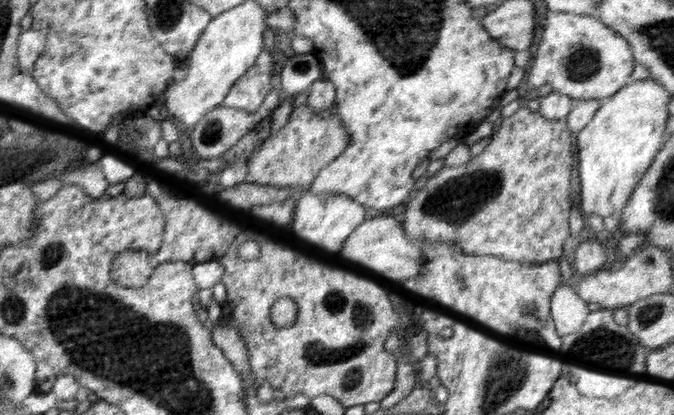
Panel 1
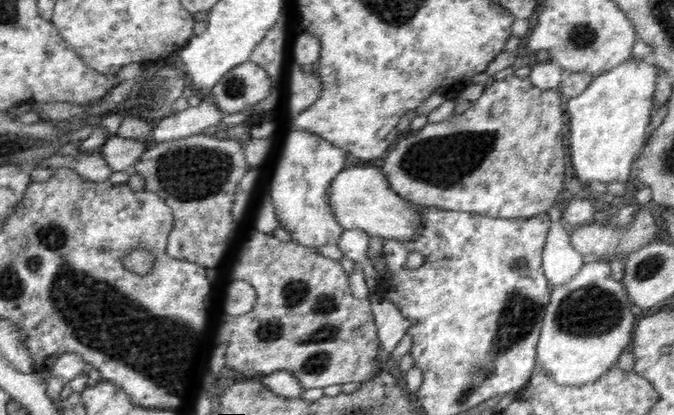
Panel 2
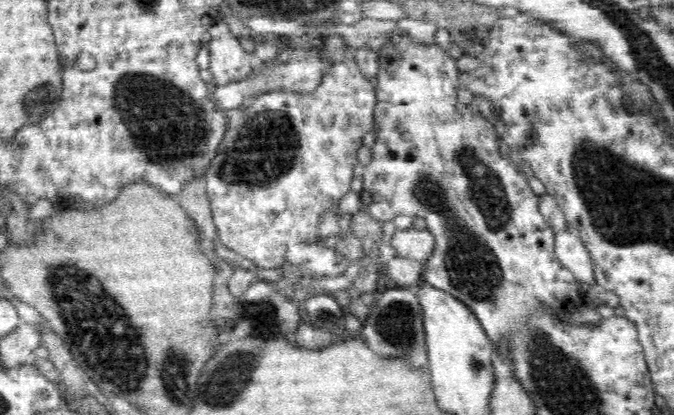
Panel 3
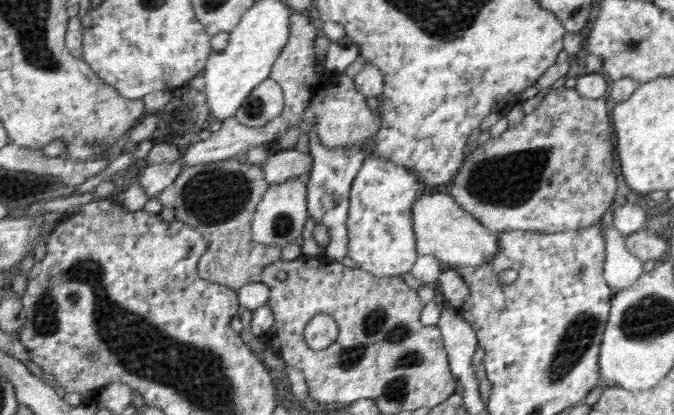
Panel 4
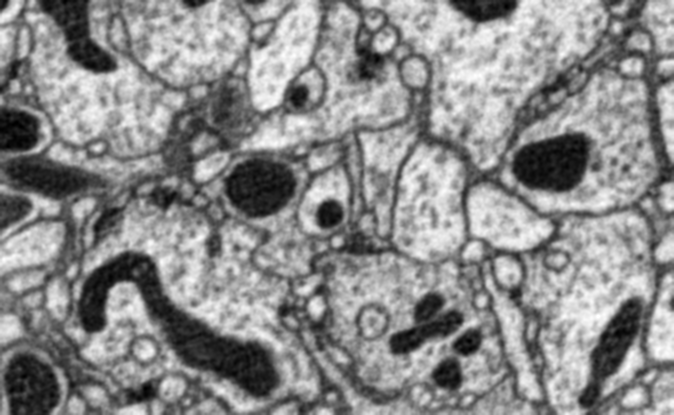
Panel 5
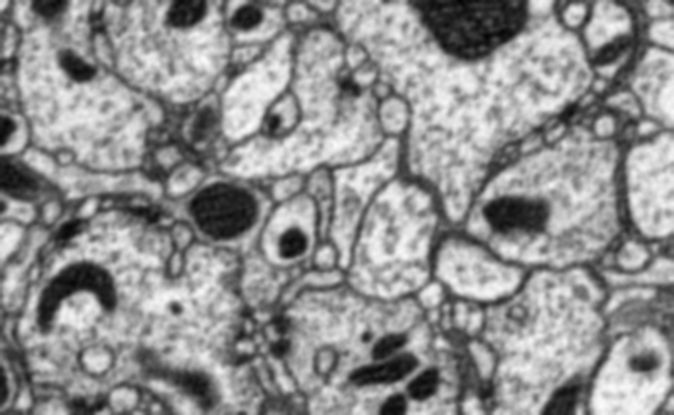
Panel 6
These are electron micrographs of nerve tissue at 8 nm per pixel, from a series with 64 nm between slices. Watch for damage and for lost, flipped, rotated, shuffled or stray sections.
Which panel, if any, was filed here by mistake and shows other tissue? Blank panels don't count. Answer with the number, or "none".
3

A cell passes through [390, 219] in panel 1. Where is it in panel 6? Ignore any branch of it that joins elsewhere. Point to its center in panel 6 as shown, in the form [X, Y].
[471, 273]

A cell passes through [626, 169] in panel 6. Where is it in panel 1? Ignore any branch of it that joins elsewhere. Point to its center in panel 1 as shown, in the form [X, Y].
[616, 149]

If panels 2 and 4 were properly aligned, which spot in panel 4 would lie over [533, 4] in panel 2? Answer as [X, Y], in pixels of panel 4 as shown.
[578, 16]

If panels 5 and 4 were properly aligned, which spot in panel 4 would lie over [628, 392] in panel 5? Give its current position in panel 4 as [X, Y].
[575, 411]

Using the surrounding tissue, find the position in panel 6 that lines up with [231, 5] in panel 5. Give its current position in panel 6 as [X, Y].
[215, 28]

